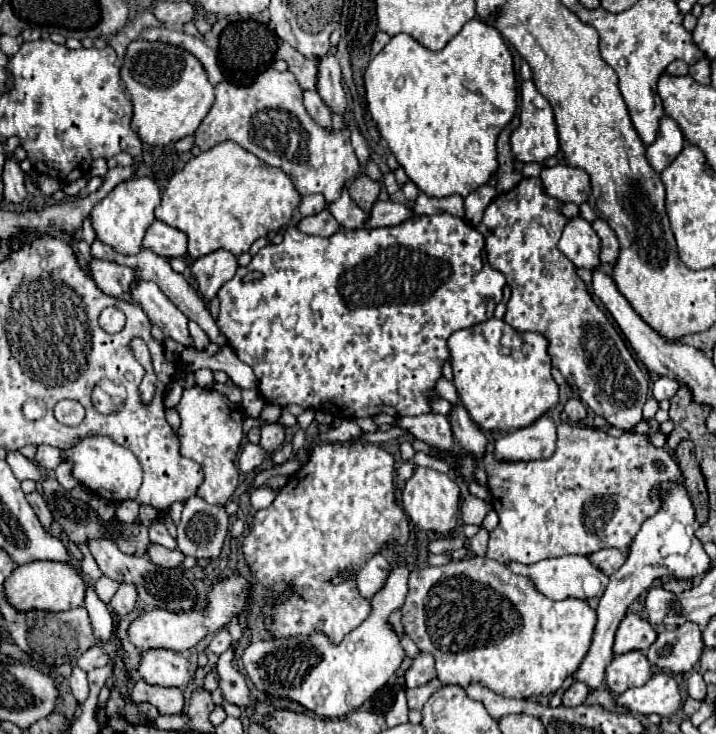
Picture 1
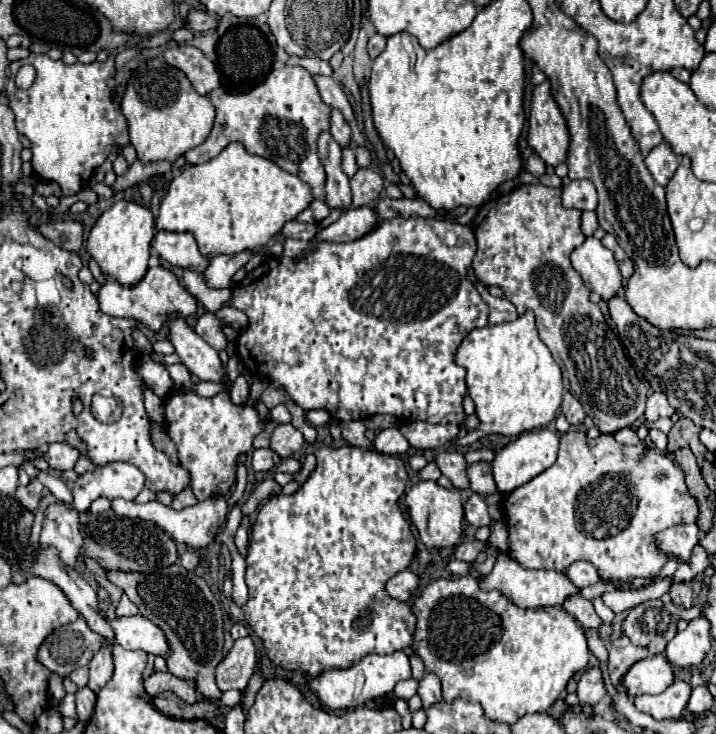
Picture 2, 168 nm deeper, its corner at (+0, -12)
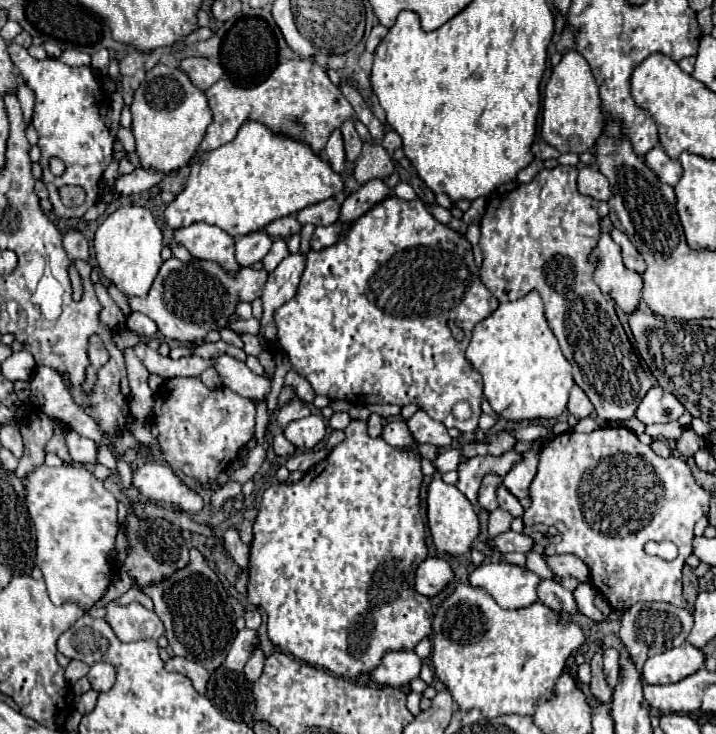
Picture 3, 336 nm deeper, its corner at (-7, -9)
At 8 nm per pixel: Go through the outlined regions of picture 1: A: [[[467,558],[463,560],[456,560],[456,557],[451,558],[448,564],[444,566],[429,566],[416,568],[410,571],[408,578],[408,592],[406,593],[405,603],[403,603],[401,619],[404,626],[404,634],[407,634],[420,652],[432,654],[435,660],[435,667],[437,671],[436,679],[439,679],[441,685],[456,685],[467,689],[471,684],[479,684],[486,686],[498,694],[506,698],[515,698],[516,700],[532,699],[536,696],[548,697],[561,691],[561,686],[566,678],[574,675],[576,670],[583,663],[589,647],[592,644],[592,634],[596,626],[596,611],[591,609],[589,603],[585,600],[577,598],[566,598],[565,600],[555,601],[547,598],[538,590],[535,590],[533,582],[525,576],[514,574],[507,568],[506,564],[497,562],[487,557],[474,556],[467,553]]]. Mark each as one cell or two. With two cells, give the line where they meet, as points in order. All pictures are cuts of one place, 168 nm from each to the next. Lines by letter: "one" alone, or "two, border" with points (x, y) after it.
A: one

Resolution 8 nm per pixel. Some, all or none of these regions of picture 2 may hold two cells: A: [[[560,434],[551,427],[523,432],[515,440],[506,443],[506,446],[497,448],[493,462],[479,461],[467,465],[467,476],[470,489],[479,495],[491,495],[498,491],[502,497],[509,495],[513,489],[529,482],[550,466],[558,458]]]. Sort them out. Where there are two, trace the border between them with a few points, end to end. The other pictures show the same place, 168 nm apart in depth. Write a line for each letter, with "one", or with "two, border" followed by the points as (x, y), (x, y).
A: two, border (491, 462), (492, 478), (497, 490)

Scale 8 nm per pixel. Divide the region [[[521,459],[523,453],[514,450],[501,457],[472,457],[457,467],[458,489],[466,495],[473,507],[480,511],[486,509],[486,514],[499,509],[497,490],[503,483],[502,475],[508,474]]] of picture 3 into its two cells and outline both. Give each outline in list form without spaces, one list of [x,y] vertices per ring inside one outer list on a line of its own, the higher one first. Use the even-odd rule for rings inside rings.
[[[512,450],[501,457],[476,456],[462,462],[457,467],[458,489],[466,495],[473,507],[479,509],[479,489],[484,475],[488,473],[508,474],[523,459],[523,453]]]
[[[488,473],[487,475],[484,475],[478,497],[480,511],[486,509],[485,513],[488,514],[495,509],[499,509],[497,490],[502,483],[503,476],[501,474]]]

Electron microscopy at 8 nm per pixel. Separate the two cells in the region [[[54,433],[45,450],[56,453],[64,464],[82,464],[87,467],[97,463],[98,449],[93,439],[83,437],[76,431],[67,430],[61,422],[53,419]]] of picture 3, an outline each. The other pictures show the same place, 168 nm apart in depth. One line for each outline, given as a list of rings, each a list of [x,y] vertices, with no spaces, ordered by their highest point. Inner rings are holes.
[[[53,419],[52,423],[54,433],[50,441],[48,441],[45,450],[47,452],[56,453],[56,455],[64,461],[64,464],[73,464],[73,459],[71,459],[70,454],[68,454],[68,448],[66,446],[67,428],[57,419]]]
[[[69,430],[66,435],[66,446],[68,454],[70,454],[75,464],[90,467],[97,463],[98,445],[93,439],[83,437],[76,431]]]

